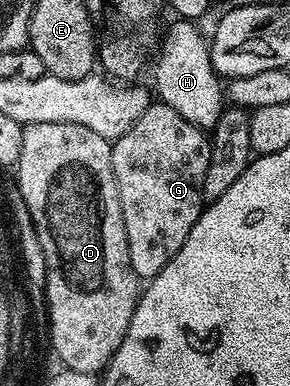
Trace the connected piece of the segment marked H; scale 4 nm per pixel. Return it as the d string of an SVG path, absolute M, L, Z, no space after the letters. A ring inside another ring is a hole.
M176 18L174 22L168 25L163 35L163 44L159 47L159 56L155 59L154 94L158 102L181 113L185 121L210 129L225 109L225 87L211 64L208 36L203 36L190 19Z

